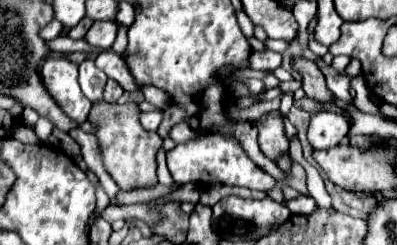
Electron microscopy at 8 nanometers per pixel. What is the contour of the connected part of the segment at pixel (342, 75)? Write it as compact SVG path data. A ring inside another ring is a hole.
M318 59L316 63L318 63L320 71L322 71L324 77L326 77L328 89L330 89L338 99L342 99L342 101L346 101L348 105L352 105L353 98L350 97L350 79L356 77L356 75L360 75L360 61L358 61L358 59L352 59L350 65L342 72L335 70L332 65L327 65L322 59Z

